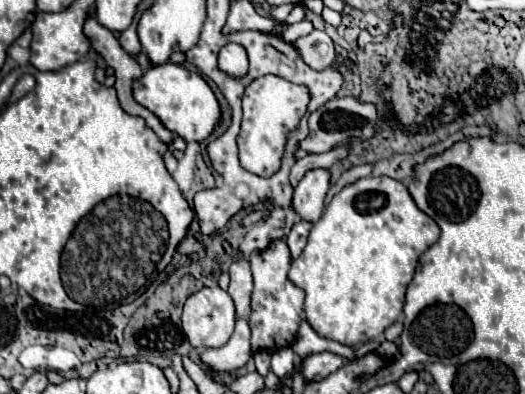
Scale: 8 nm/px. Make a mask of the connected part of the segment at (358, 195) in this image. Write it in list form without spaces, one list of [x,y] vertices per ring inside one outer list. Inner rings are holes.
[[[366,177],[344,187],[314,223],[304,251],[292,261],[288,271],[288,279],[306,293],[304,313],[310,327],[318,335],[348,347],[380,337],[402,313],[404,295],[414,277],[418,259],[438,237],[440,229],[436,221],[414,205],[408,189],[400,181],[390,177]]]

